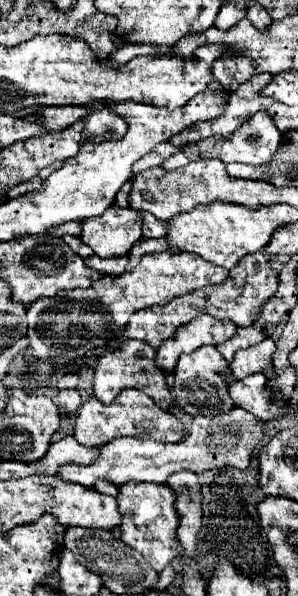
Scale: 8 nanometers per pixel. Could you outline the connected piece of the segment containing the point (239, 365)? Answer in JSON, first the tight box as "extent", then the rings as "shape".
{"extent":[231,339,275,379],"shape":[[[265,339],[257,345],[237,351],[235,359],[231,361],[233,377],[243,379],[245,375],[253,375],[253,373],[265,373],[267,377],[273,377],[275,375],[271,361],[273,351],[275,351],[275,343],[271,339]]]}

